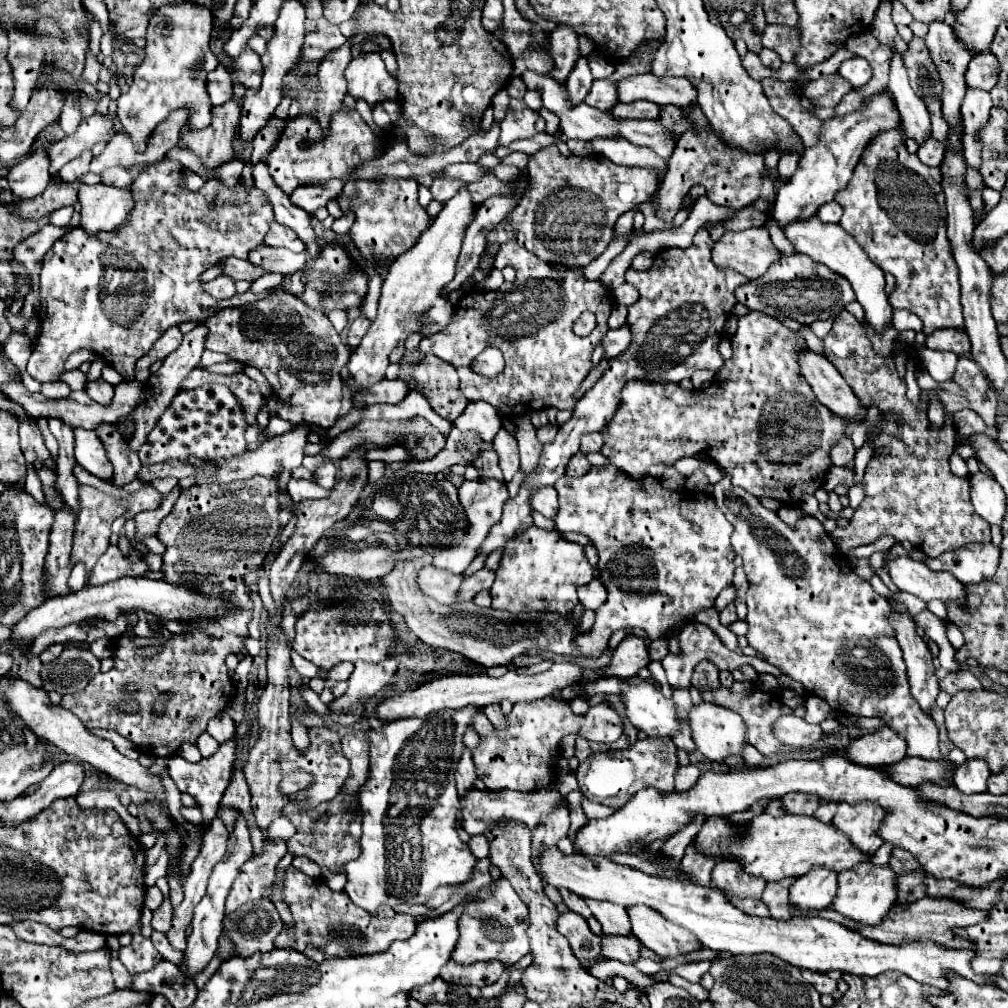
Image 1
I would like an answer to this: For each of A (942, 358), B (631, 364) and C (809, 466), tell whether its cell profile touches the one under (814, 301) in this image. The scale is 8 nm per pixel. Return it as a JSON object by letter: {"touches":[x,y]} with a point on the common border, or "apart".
{"A":"apart","B":{"touches":[736,288]},"C":{"touches":[763,313]}}

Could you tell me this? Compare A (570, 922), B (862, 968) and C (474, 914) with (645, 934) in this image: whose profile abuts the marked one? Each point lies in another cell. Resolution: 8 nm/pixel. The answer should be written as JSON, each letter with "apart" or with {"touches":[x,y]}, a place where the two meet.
{"A":"apart","B":{"touches":[669,920]},"C":"apart"}

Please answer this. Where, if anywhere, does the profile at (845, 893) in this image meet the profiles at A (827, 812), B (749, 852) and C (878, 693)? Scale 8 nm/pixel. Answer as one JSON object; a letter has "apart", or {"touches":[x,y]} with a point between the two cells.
{"A":"apart","B":{"touches":[852,866]},"C":"apart"}

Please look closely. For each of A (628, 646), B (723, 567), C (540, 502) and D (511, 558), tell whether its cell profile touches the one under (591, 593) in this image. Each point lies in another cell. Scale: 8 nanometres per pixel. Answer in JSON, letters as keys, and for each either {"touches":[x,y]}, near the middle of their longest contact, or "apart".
{"A":"apart","B":{"touches":[606,592]},"C":"apart","D":{"touches":[582,586]}}

